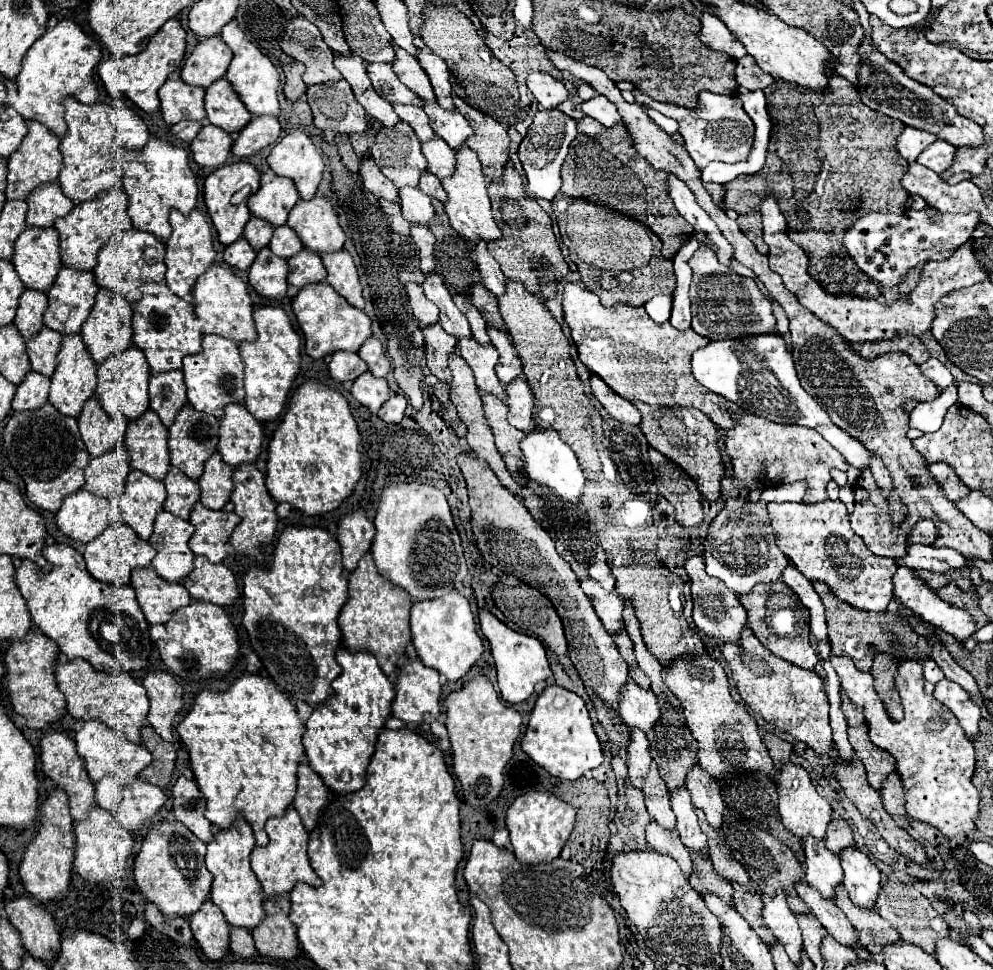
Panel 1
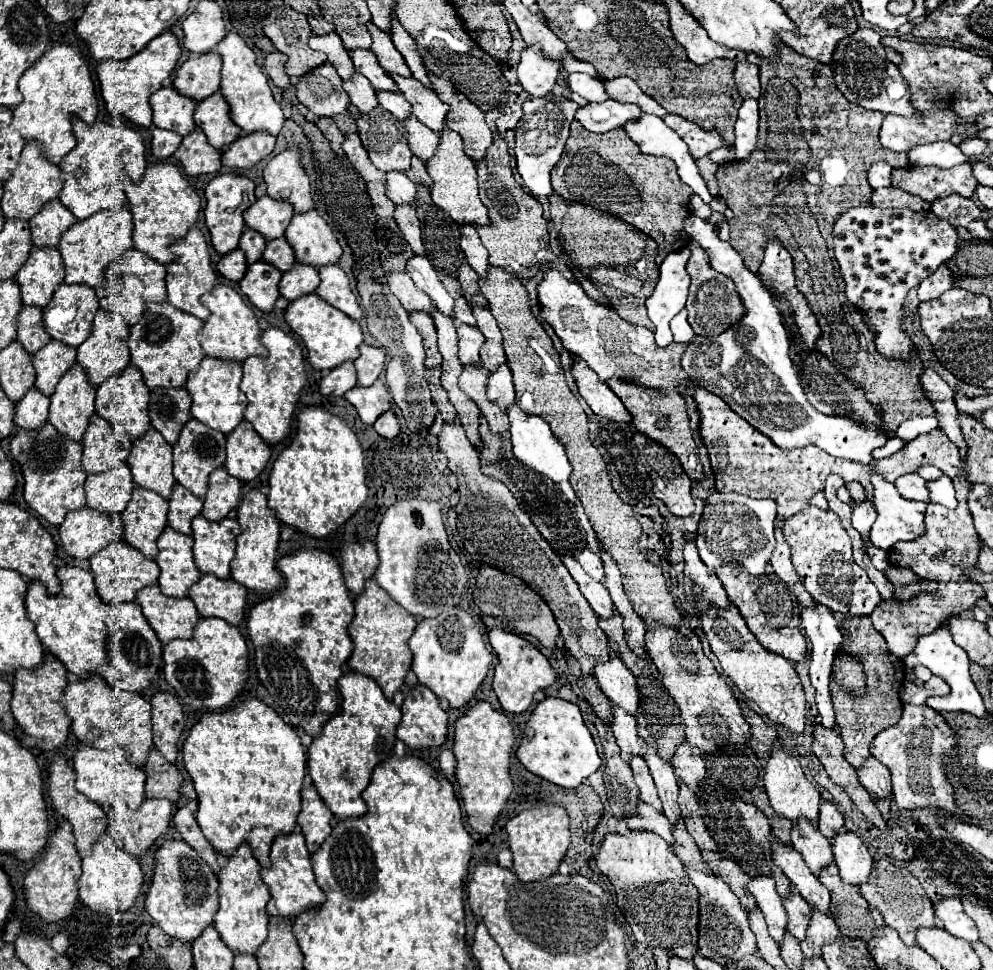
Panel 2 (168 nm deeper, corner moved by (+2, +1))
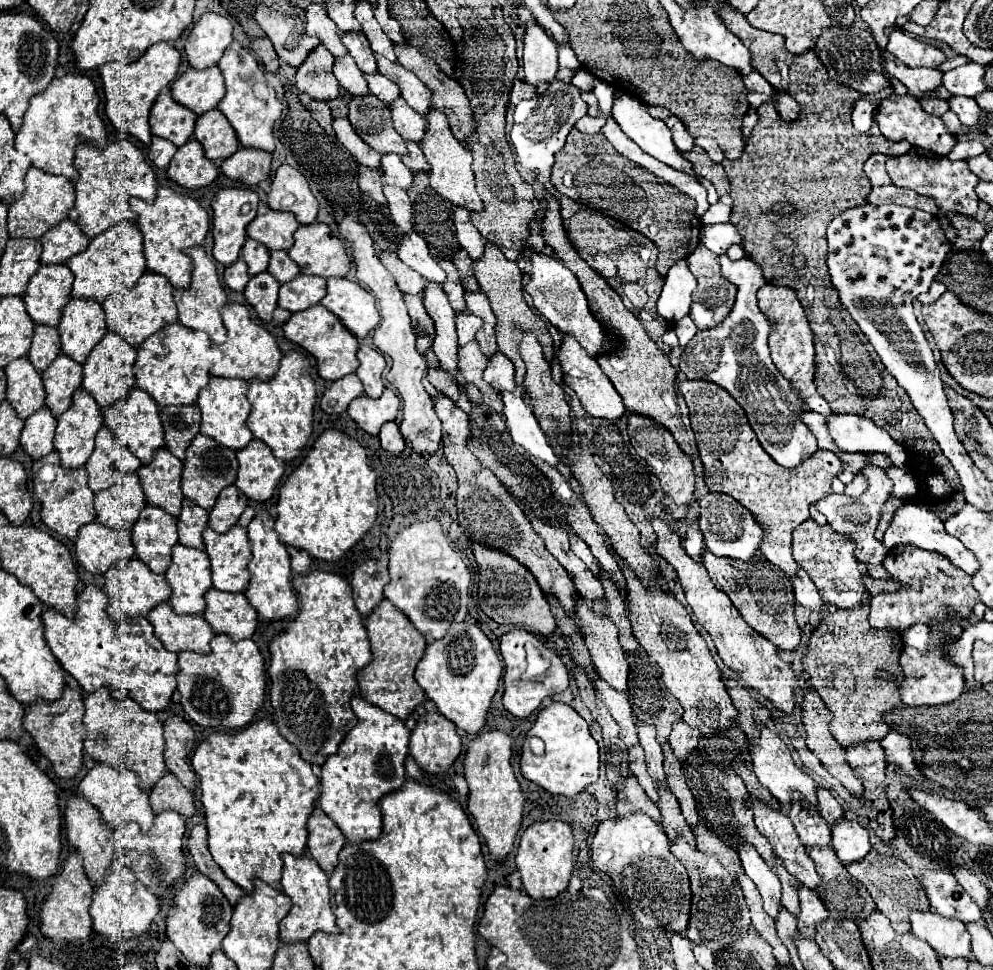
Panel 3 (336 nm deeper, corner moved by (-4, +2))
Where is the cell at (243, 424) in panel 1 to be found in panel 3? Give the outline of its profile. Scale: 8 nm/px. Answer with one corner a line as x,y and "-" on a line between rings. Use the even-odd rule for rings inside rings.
252,439
244,449
236,451
236,459
240,467
234,485
242,489
248,499
270,499
284,475
284,469
272,455
270,447
260,439

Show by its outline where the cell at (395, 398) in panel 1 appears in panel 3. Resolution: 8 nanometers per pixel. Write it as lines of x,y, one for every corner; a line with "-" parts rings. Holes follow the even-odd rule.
388,421
386,425
382,425
380,429
380,443
386,451
390,453
400,453
404,449
404,437
400,435
400,427
394,423
394,421

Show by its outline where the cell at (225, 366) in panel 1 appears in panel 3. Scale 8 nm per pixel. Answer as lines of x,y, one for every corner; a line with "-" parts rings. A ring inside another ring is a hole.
210,377
208,387
204,387
198,395
196,405
202,411
200,421
200,433
216,439
218,443
230,447
230,449
242,449
248,445
248,441
254,437
246,425
250,415
250,401
246,397
248,383
244,379
228,379
228,377

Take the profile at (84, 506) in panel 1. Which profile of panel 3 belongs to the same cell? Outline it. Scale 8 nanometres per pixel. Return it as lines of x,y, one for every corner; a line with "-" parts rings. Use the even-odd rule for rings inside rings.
98,521
86,523
78,529
74,549
78,561
90,573
104,573
114,561
134,557
130,535
118,529
110,529

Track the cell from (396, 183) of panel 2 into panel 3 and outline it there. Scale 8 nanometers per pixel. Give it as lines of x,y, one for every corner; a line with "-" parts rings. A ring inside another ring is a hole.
394,153
382,157
382,183
394,185
400,189
408,189
412,185
414,173
402,163
402,159

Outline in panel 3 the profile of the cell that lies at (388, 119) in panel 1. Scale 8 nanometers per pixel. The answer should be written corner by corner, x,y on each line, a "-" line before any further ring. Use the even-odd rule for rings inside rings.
350,55
342,57
342,59
336,59
336,63
334,63
334,77
354,97
364,97
368,93
368,83
366,83
362,71
358,69
358,65
354,63
354,59

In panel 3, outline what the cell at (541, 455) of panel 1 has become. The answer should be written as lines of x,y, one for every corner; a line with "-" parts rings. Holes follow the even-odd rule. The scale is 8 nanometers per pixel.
502,393
506,429
516,445
520,445
528,455
558,467
558,457
554,455
546,433
540,429
530,405
518,393

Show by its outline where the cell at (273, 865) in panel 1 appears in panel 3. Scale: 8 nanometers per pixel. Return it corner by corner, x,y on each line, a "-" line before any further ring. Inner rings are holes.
282,853
284,871
282,871
282,889
292,899
292,907
288,915
280,921
280,939
282,941
306,941
314,931
326,931
336,933
334,913
330,909
330,893
328,893
328,877
324,869
308,855
290,855

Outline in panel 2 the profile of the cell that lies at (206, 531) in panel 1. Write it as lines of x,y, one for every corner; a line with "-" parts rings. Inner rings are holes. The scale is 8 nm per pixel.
204,516
192,520
194,560
202,574
214,574
220,580
230,578
230,562
236,556
236,538
240,526
232,518
210,522

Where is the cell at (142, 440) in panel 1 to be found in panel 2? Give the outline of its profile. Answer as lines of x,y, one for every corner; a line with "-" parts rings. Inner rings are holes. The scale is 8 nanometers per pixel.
154,428
142,438
134,440
128,456
134,484
146,490
154,490
162,498
170,498
176,484
172,476
172,446

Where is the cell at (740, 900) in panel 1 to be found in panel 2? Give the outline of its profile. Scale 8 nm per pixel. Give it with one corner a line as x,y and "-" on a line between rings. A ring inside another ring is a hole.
702,854
702,860
710,866
714,874
718,874
730,886
730,890
740,898
740,904
744,906
744,910
750,910
752,906
756,906
756,900
748,890
750,876
736,862
732,862
730,858
724,858
722,854

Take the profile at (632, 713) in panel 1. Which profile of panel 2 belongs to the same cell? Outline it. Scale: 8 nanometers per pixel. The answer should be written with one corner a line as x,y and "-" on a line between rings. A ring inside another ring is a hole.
612,656
604,664
594,666
594,676
598,680
600,690
608,696
610,702
624,708
628,714
638,712
638,688
632,672
620,662
618,656

